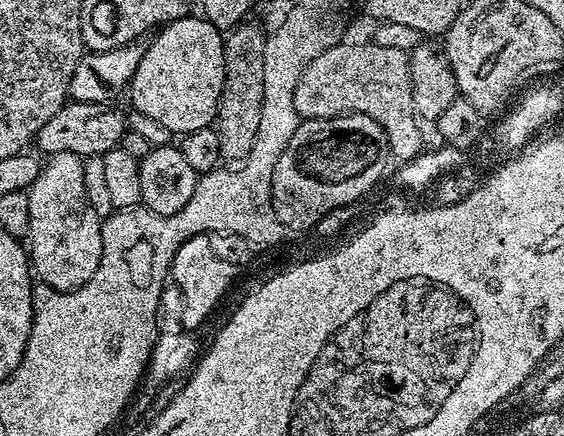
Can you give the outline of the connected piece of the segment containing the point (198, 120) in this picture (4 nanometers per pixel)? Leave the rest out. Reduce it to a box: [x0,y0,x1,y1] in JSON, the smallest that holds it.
[130,16,221,136]

